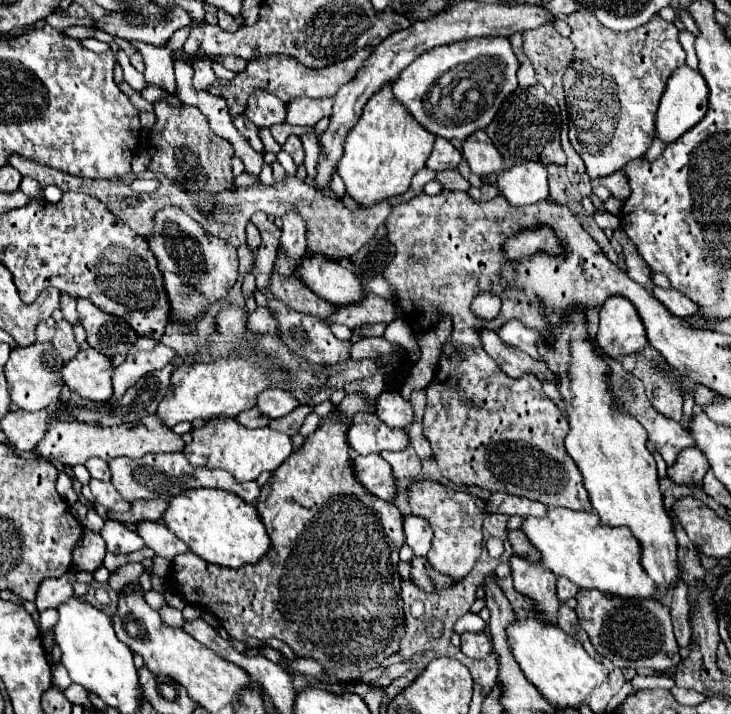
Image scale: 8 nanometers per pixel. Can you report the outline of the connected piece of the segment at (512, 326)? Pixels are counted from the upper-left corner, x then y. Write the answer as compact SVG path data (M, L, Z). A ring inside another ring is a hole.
M511 319L507 321L499 333L497 333L507 345L511 347L517 347L525 353L529 353L533 359L539 359L539 351L537 351L537 331L533 329L527 329L523 323L519 323L517 319Z

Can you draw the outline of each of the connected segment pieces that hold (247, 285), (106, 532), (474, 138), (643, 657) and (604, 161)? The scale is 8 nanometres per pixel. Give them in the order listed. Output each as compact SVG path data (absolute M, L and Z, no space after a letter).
M246 274L242 285L242 294L250 314L257 308L257 304L254 300L254 292L256 290L257 288L254 275Z
M107 521L105 527L101 529L101 537L107 543L107 551L115 553L115 555L119 555L119 553L127 555L127 553L139 551L145 545L143 539L135 531L127 529L119 521Z
M475 131L463 141L463 157L475 175L491 175L503 169L503 159L485 131Z
M601 591L577 593L577 617L581 627L587 631L595 651L609 659L615 667L647 667L655 671L665 671L681 663L679 645L673 635L673 625L669 617L669 607L653 599L623 599L617 595Z
M579 9L567 17L569 27L573 29L571 41L575 45L573 63L567 67L563 75L565 101L569 111L569 139L573 149L585 161L587 173L591 179L611 175L627 165L627 161L645 155L651 147L655 131L655 113L659 107L659 99L665 91L669 75L685 63L685 51L677 41L677 27L673 23L663 21L655 15L647 25L633 31L611 31L597 21L591 9Z

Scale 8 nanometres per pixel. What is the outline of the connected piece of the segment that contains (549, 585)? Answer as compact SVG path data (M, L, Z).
M511 555L509 565L515 589L535 601L541 619L555 623L559 609L559 599L555 595L557 577L541 563L527 563L527 559L519 559L519 555Z

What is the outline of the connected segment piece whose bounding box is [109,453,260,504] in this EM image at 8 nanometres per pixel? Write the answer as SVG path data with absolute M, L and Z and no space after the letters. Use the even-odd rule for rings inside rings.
M147 453L141 459L129 459L129 457L117 457L109 463L111 467L111 483L121 493L123 499L135 501L135 499L169 499L183 491L197 489L197 487L213 487L213 489L229 489L243 497L247 503L255 503L260 495L260 487L256 481L238 483L227 475L227 471L219 469L207 469L207 467L191 467L187 463L187 457L183 453Z

